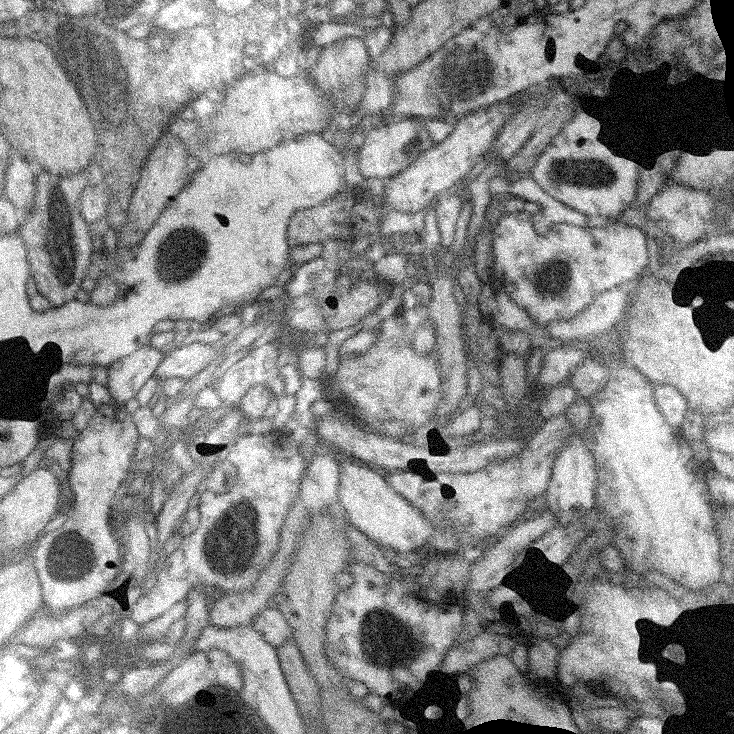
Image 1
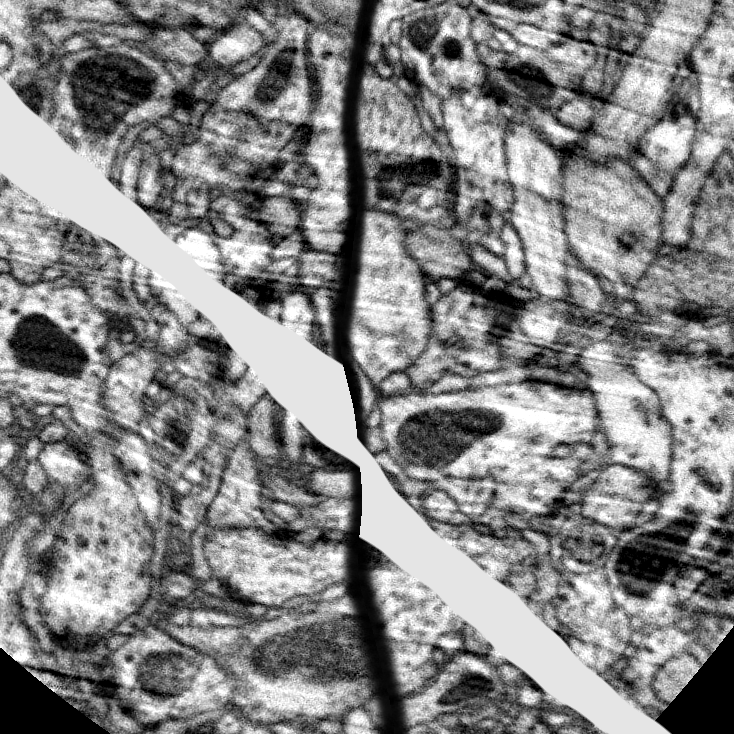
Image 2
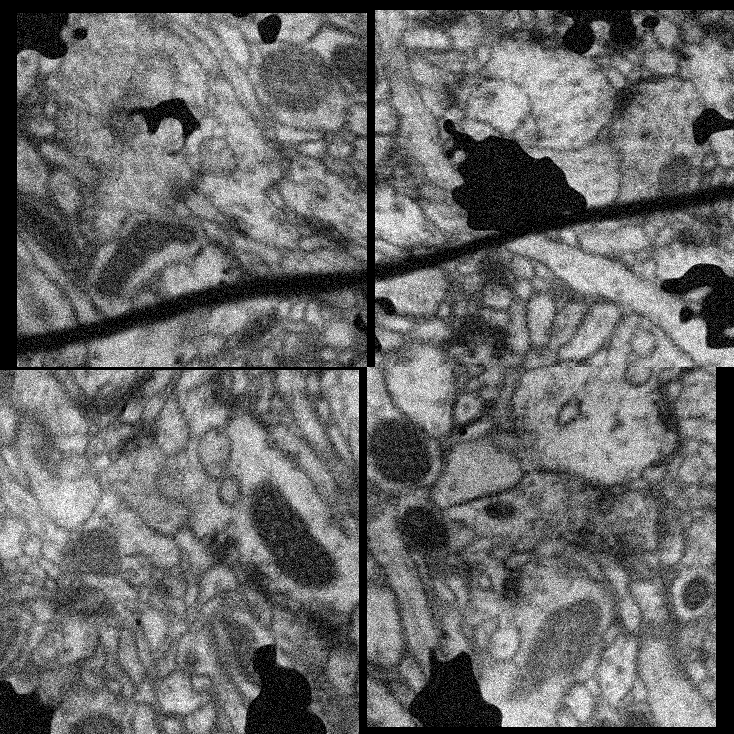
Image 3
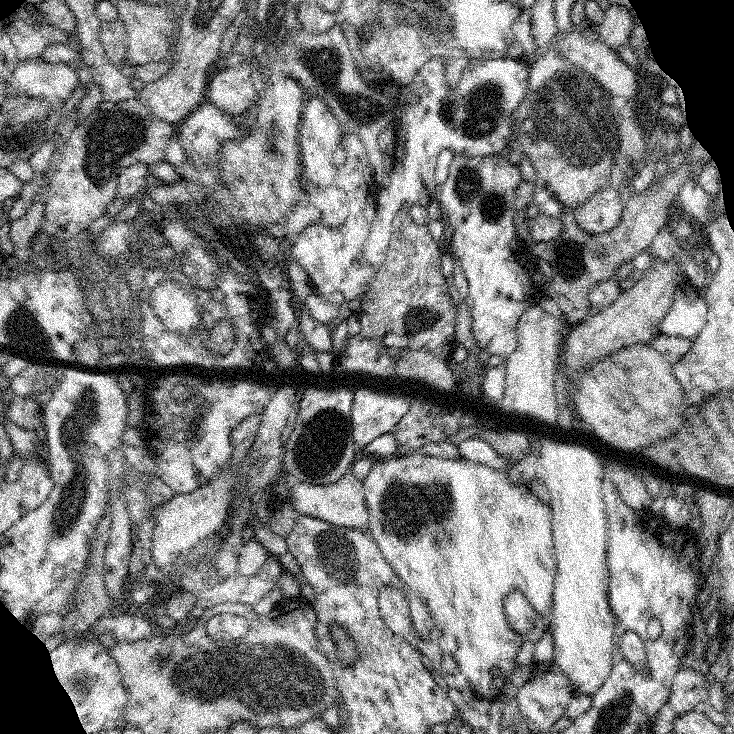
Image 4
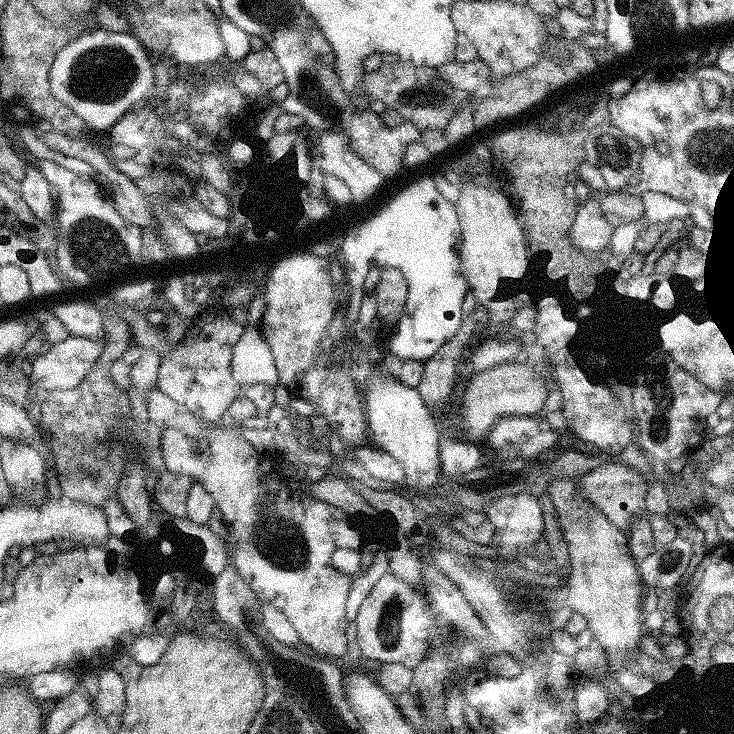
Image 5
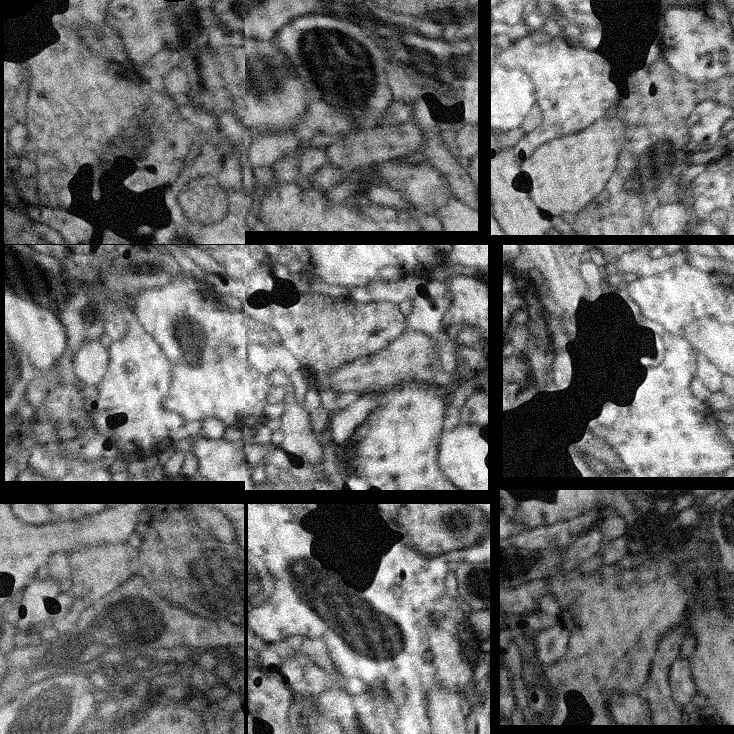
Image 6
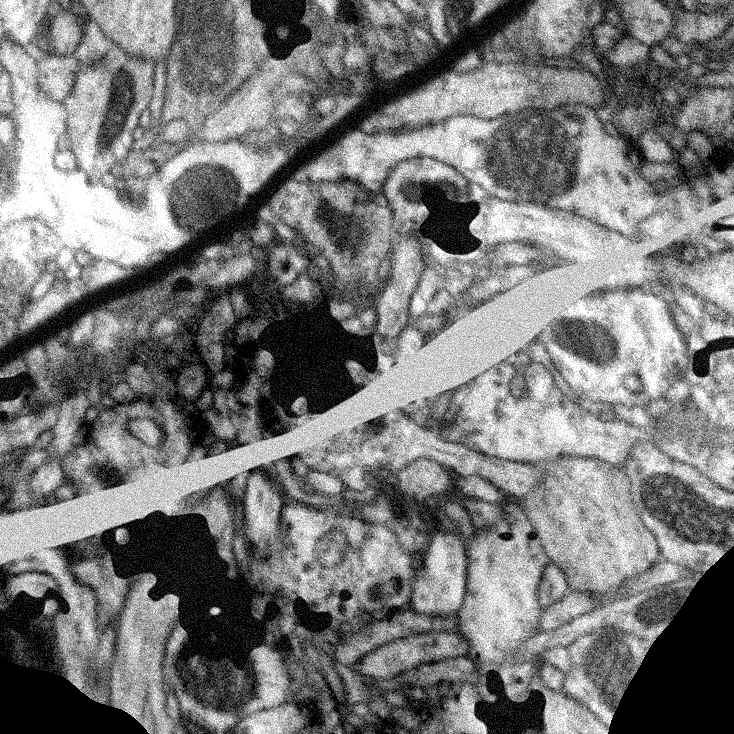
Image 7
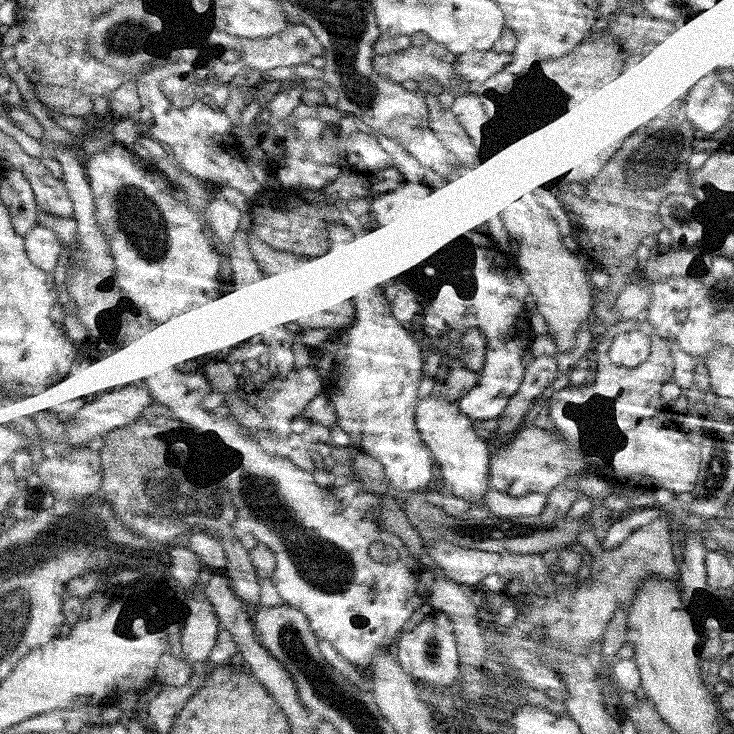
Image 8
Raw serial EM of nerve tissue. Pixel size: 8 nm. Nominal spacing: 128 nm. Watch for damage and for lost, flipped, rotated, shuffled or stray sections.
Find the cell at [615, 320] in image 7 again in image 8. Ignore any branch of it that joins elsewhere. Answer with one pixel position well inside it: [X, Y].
[427, 653]

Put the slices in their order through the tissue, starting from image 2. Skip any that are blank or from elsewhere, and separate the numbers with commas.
2, 4, 3, 6, 8, 5, 1, 7

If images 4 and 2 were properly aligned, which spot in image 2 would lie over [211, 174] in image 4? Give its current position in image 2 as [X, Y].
[216, 114]

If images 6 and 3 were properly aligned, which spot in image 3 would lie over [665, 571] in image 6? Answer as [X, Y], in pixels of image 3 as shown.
[604, 560]

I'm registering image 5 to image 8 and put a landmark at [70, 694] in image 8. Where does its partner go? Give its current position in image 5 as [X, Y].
[19, 661]

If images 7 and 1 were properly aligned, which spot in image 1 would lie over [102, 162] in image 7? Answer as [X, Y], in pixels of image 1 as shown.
[71, 282]

